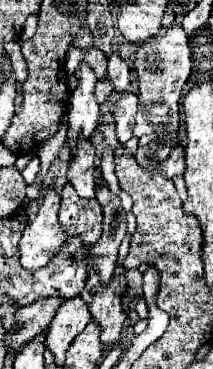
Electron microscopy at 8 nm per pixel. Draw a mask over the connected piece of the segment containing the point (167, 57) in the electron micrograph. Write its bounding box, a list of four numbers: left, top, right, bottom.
[134,25,190,137]

